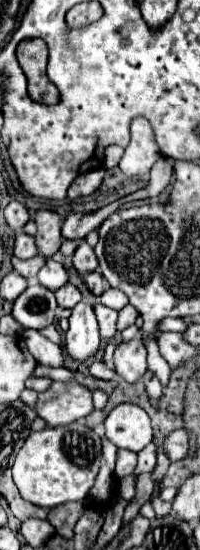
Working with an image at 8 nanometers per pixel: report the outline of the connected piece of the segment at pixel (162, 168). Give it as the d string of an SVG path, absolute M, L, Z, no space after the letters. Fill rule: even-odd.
M160 157L152 171L150 171L150 183L148 187L140 189L134 193L134 199L126 199L126 203L130 201L138 201L138 199L150 199L150 197L156 197L160 191L164 191L164 187L170 183L172 179L172 165L174 165L174 159L168 159L168 157Z

